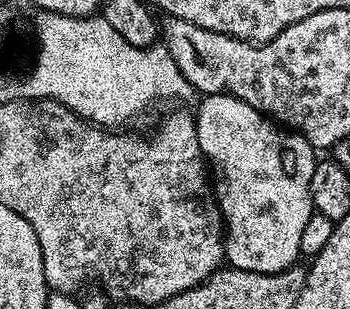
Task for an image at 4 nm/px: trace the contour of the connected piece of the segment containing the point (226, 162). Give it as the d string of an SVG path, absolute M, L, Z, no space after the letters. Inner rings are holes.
M214 94L205 95L201 100L204 101L194 108L198 146L202 146L204 159L210 165L214 177L214 195L224 216L224 255L227 263L238 270L262 274L274 274L291 268L301 259L302 230L306 222L310 222L314 211L310 178L314 178L317 149L300 133L281 126L238 98Z

